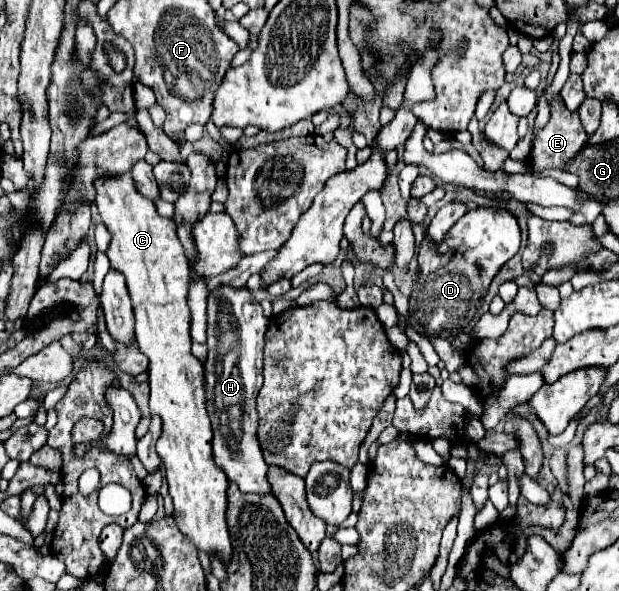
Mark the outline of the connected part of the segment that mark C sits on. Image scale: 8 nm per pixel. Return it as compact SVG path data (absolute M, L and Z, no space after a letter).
M129 172L119 178L97 180L95 188L95 204L103 224L113 234L107 256L111 268L125 276L135 312L137 344L149 358L149 406L151 414L163 420L157 454L167 472L169 494L175 504L173 518L179 530L189 536L199 550L215 552L219 560L227 564L231 558L231 542L225 524L229 482L223 470L213 462L213 432L205 410L203 364L191 354L191 310L187 304L191 270L185 250L177 238L173 220L157 214L153 202L135 190Z

